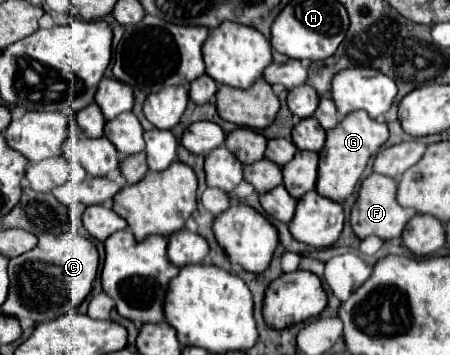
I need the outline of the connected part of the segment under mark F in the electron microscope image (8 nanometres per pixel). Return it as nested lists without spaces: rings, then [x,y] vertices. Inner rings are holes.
[[[371,173],[367,179],[363,179],[363,183],[357,191],[357,201],[351,209],[351,229],[359,239],[365,239],[369,235],[377,235],[383,241],[401,237],[407,221],[415,215],[415,211],[403,209],[395,199],[395,191],[397,191],[397,181],[391,177]]]

